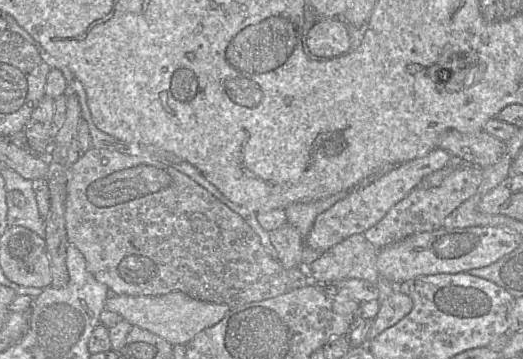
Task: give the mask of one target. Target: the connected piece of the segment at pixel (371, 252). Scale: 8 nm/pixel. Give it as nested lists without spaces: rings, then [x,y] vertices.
[[[354,234],[338,243],[330,250],[321,254],[309,267],[307,272],[314,283],[334,282],[349,279],[362,279],[375,284],[379,290],[378,301],[389,297],[397,286],[378,278],[376,267],[378,250],[364,237],[363,234]]]

